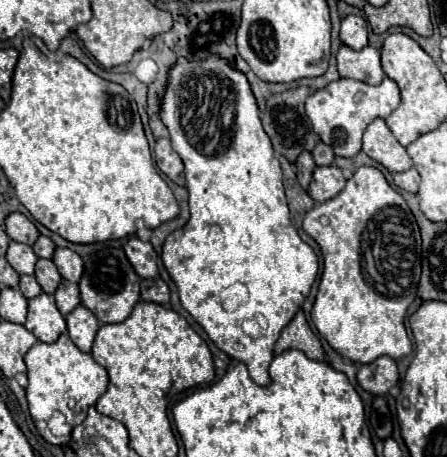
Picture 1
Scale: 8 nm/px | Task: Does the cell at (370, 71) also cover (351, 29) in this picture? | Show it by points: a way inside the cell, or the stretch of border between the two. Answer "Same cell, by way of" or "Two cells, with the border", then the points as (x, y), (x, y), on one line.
Two cells, with the border (342, 45), (349, 46), (349, 48), (353, 48), (353, 50), (362, 50), (363, 48), (366, 48), (369, 45)

